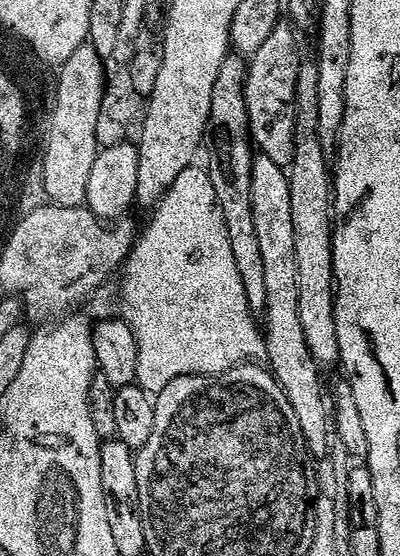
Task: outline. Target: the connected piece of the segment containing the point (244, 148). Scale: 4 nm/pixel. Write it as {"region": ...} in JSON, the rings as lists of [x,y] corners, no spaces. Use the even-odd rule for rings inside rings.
{"region":[[[229,54],[218,66],[218,78],[214,78],[214,90],[210,94],[210,114],[208,115],[208,128],[210,140],[212,136],[212,161],[206,164],[208,176],[212,179],[214,194],[226,222],[226,230],[230,238],[230,250],[234,253],[234,262],[238,265],[238,274],[242,277],[242,290],[246,290],[246,302],[254,314],[263,313],[266,306],[266,285],[264,267],[262,266],[262,253],[258,250],[258,233],[254,230],[254,210],[250,202],[250,170],[254,145],[250,139],[248,126],[248,110],[244,97],[244,83],[248,78],[248,63],[243,55]]]}

